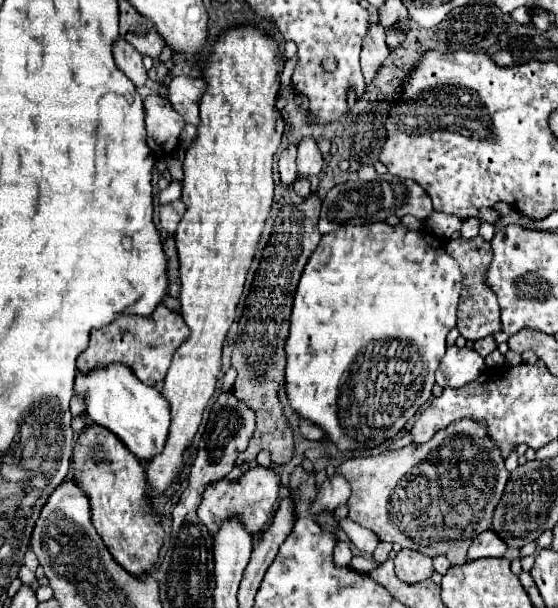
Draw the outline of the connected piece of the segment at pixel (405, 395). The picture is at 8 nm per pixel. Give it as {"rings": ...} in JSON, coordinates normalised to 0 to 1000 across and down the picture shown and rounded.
{"rings":[[[672,365],[672,368],[651,368],[651,372],[615,372],[600,382],[590,382],[590,385],[579,385],[572,405],[565,408],[565,414],[557,418],[547,444],[543,444],[543,454],[536,461],[536,470],[532,470],[532,480],[529,480],[529,497],[525,497],[525,513],[522,513],[522,546],[518,546],[518,559],[514,559],[514,569],[511,569],[511,579],[514,579],[514,609],[511,609],[511,622],[514,622],[514,632],[511,632],[511,641],[514,641],[514,651],[518,651],[518,661],[522,661],[522,671],[532,674],[543,688],[572,697],[582,711],[586,711],[586,720],[590,727],[597,727],[608,740],[665,740],[672,734],[679,734],[686,724],[694,720],[704,720],[726,697],[733,688],[744,684],[744,678],[772,655],[772,638],[780,632],[780,609],[787,602],[787,592],[790,586],[797,582],[797,553],[808,539],[815,539],[815,526],[819,526],[819,497],[823,497],[823,487],[826,487],[826,447],[819,441],[819,431],[797,414],[797,395],[780,388],[780,385],[769,385],[769,378],[733,378],[726,375],[722,368],[711,368],[711,372],[697,372],[694,365]]]}

